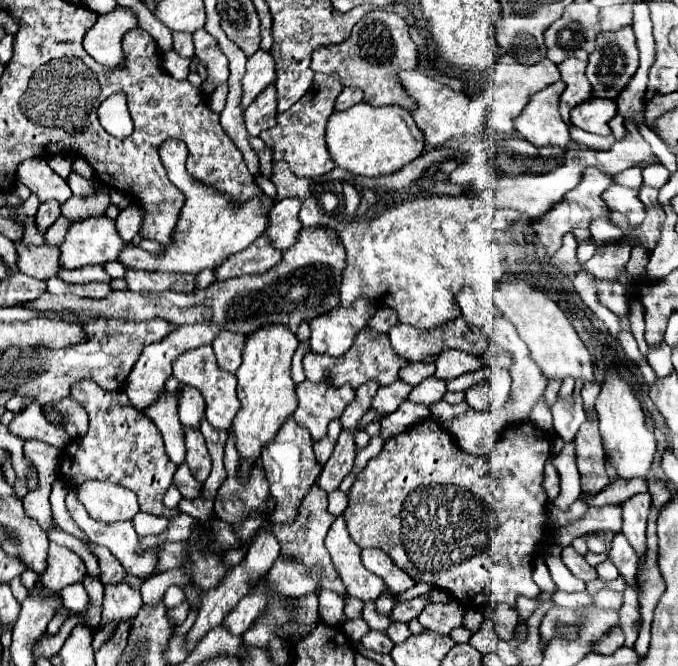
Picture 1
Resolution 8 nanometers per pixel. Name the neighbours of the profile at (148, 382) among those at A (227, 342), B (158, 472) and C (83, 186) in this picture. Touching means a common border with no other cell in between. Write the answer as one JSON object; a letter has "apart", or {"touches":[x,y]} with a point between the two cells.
{"A":{"touches":[216,336]},"B":{"touches":[129,401]},"C":"apart"}

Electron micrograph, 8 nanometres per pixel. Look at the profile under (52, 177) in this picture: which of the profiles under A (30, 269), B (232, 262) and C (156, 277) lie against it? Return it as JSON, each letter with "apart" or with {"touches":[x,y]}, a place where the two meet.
{"A":"apart","B":"apart","C":"apart"}

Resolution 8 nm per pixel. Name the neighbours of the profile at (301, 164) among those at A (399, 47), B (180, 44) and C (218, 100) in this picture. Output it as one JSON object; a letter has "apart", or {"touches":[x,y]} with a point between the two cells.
{"A":{"touches":[332,75]},"B":"apart","C":"apart"}

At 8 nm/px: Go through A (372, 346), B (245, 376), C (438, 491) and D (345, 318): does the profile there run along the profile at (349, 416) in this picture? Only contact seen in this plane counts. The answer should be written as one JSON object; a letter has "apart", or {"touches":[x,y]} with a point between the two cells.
{"A":{"touches":[368,381]},"B":"apart","C":"apart","D":"apart"}

